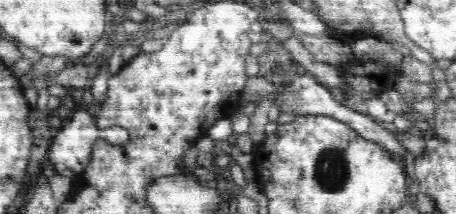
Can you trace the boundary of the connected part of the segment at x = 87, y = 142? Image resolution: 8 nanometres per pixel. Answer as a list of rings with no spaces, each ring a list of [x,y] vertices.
[[[78,110],[71,119],[67,120],[60,129],[54,131],[55,136],[48,152],[47,162],[54,166],[55,173],[74,179],[79,176],[92,162],[93,146],[98,141],[123,144],[128,142],[128,133],[120,127],[110,127],[100,130],[96,124],[96,117],[88,111]]]

